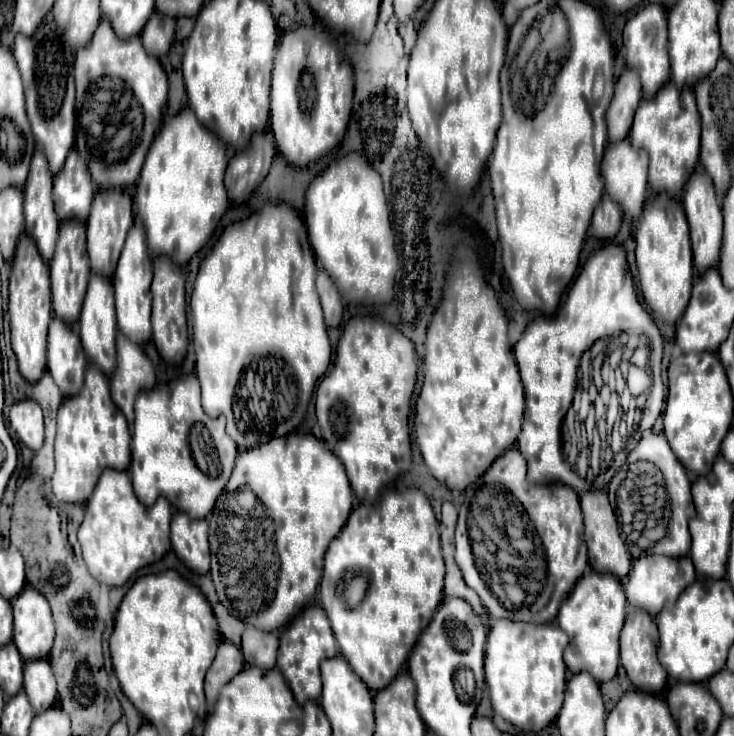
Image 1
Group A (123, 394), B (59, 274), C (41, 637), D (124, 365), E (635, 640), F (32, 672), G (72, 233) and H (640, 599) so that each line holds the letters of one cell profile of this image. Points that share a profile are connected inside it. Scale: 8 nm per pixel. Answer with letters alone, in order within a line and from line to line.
A D
B G
C
E
F
H

